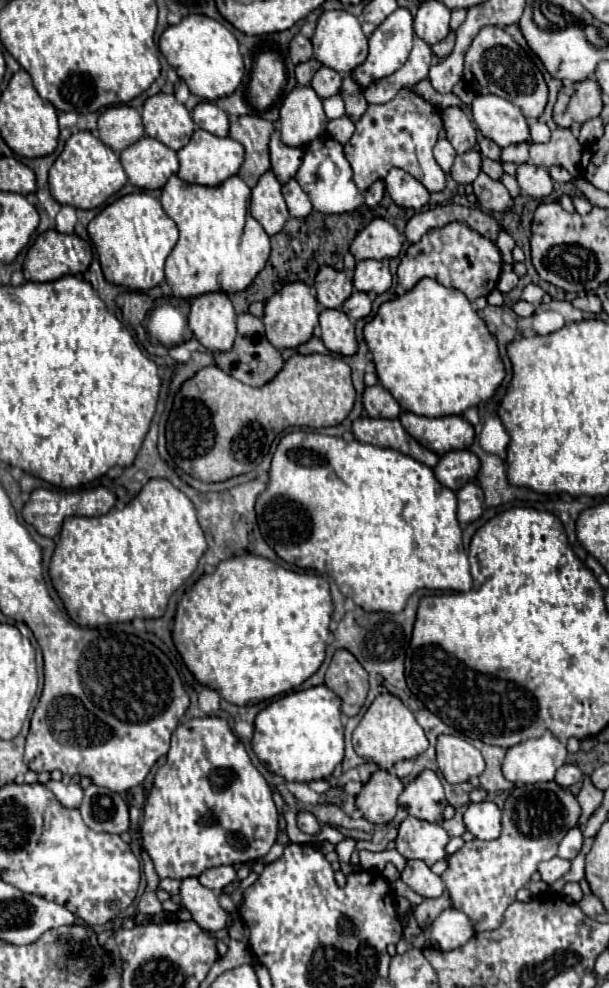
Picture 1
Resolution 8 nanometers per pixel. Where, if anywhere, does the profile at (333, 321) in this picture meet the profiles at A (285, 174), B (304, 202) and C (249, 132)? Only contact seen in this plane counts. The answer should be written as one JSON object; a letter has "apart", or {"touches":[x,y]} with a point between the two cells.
{"A":"apart","B":"apart","C":"apart"}

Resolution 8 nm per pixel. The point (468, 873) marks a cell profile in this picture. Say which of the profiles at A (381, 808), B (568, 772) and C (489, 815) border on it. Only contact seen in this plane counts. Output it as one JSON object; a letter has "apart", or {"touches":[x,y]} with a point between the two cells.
{"A":"apart","B":{"touches":[560,785]},"C":{"touches":[500,829]}}

